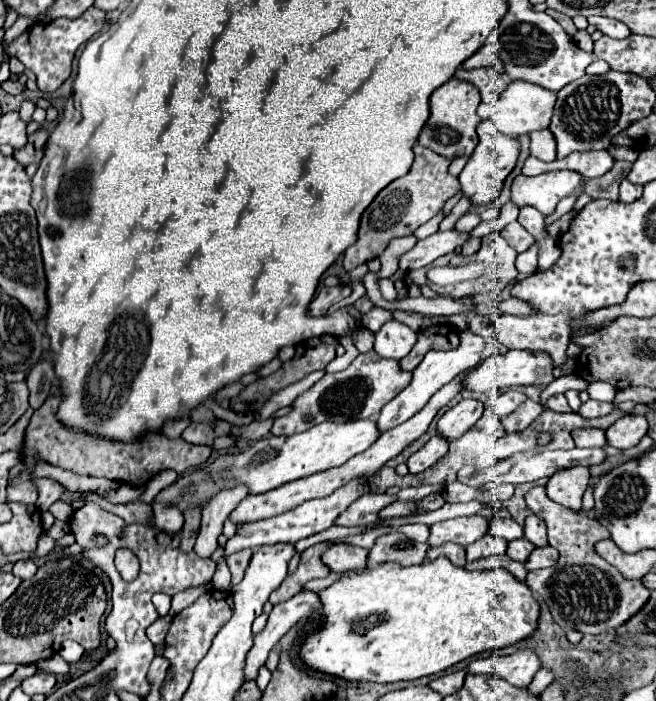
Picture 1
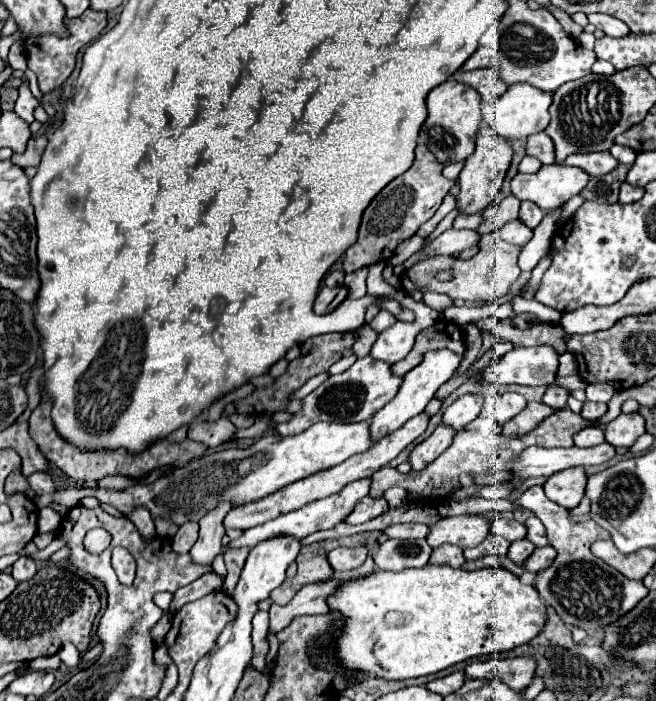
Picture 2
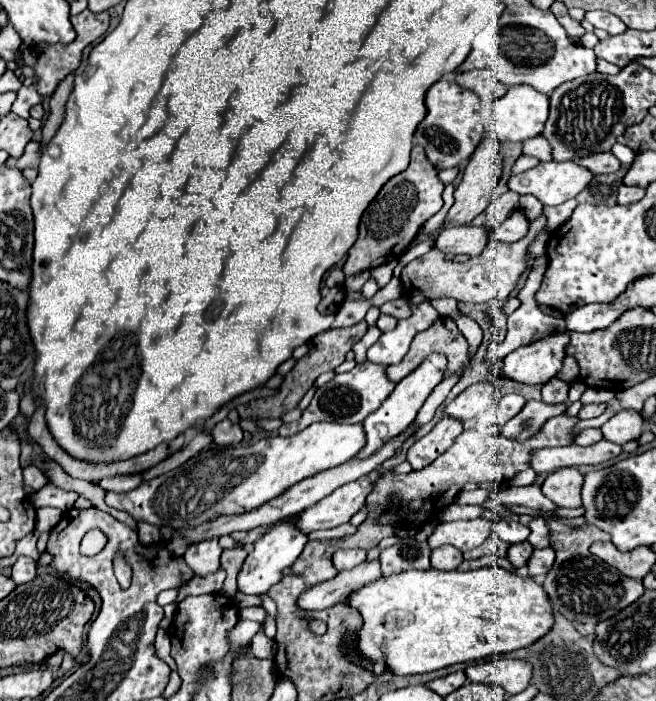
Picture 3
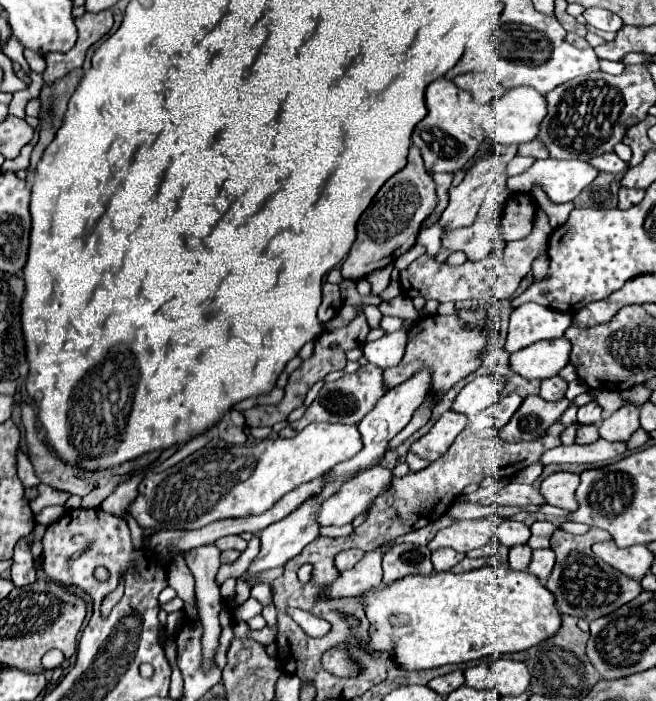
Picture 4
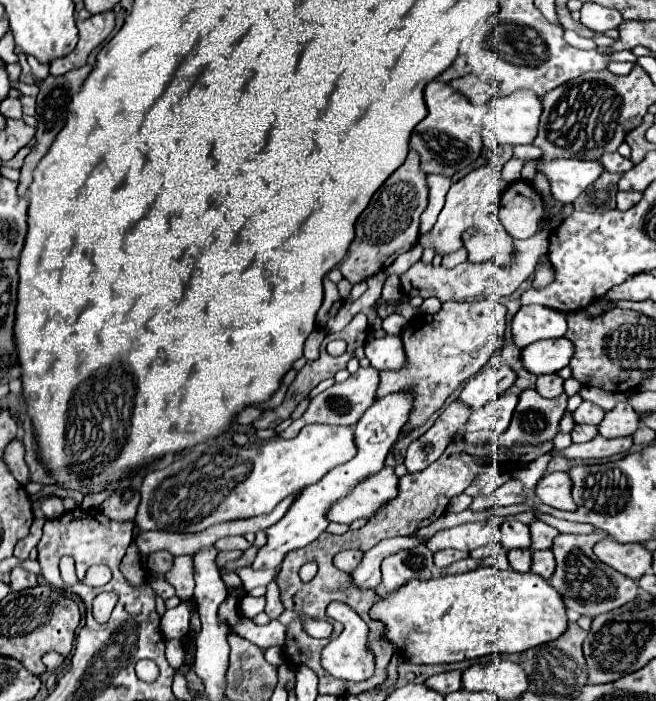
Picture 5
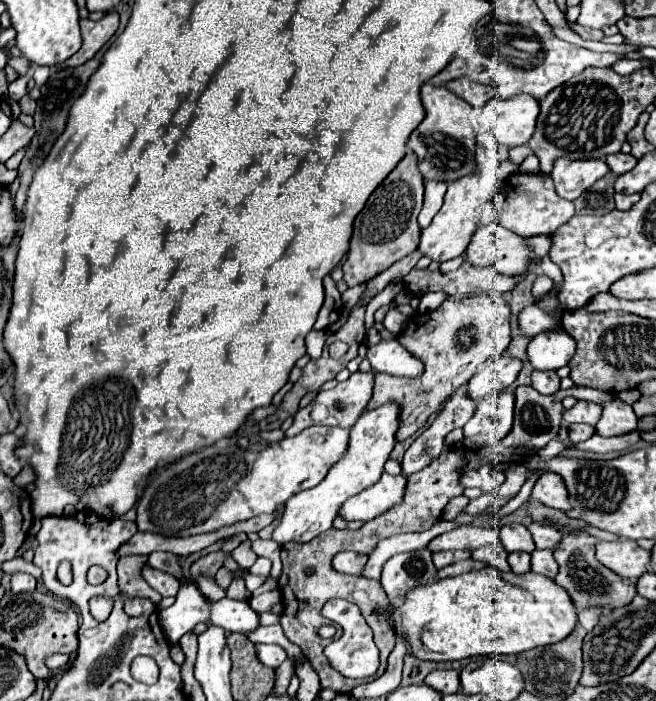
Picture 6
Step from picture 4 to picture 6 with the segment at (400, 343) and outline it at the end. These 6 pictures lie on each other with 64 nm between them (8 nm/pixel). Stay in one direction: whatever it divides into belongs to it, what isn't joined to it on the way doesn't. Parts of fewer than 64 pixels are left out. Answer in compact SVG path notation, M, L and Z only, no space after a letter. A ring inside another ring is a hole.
M382 340L376 346L370 346L366 358L374 372L390 376L420 376L420 372L424 372L424 364L420 364L420 360L416 360L404 346L396 344L396 340Z

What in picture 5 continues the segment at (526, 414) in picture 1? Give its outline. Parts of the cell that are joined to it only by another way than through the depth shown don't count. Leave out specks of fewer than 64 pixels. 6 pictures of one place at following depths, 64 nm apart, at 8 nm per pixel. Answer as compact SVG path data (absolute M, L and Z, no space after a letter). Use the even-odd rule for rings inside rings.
M522 390L512 422L504 436L498 438L502 448L514 448L524 444L544 444L558 434L558 420L566 412L566 394L554 400L542 398L536 390Z

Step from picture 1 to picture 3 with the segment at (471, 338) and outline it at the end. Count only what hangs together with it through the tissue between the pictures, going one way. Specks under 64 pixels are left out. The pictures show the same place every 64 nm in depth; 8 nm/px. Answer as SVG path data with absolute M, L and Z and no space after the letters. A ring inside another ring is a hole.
M432 354L432 356L428 356L412 374L408 374L408 378L404 378L402 382L396 384L396 388L392 390L392 394L388 396L388 400L384 400L384 404L382 404L376 412L372 412L372 414L368 414L368 416L364 418L362 428L364 428L364 434L366 434L366 446L364 446L364 448L358 452L358 456L354 456L354 458L362 460L362 458L372 456L372 454L378 452L388 440L392 440L396 434L404 432L404 430L412 424L416 412L420 410L420 406L424 404L424 400L428 398L428 394L434 390L436 384L442 382L444 366L446 366L446 358L440 356L440 354Z

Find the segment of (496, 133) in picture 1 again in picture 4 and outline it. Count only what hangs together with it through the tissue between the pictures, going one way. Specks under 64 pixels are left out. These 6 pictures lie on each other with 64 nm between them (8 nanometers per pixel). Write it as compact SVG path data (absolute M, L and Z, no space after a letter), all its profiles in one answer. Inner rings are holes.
M492 156L478 160L464 176L464 180L450 188L450 202L442 212L438 224L444 232L452 232L462 226L470 226L476 218L480 202L486 196L486 190L494 182Z

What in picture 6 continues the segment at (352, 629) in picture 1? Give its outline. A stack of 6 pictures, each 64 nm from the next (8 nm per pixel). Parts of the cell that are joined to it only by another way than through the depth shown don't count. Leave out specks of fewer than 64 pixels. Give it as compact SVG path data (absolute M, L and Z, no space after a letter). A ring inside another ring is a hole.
M482 568L410 590L406 600L390 612L390 622L396 634L404 632L416 658L440 662L482 654L520 654L558 644L576 628L578 612L568 592L552 578L536 572L502 576L494 568ZM394 612L400 612L400 626Z

